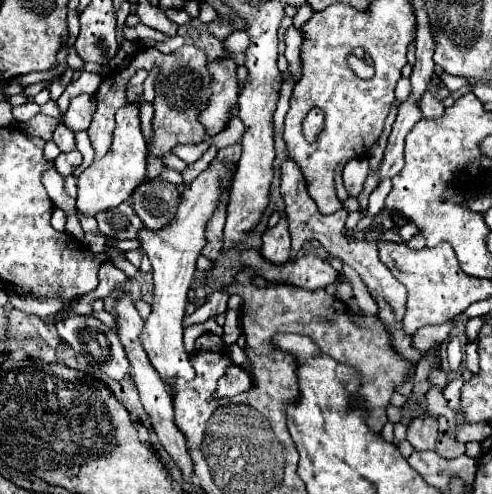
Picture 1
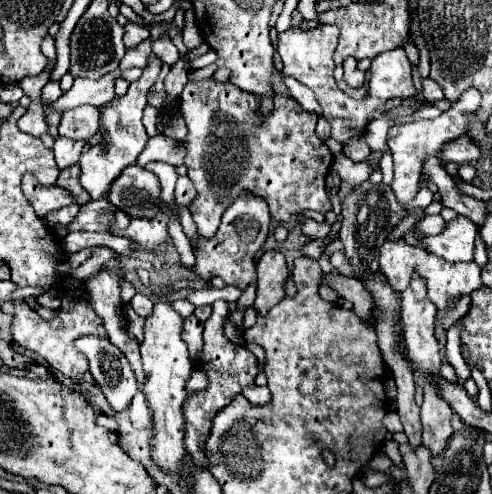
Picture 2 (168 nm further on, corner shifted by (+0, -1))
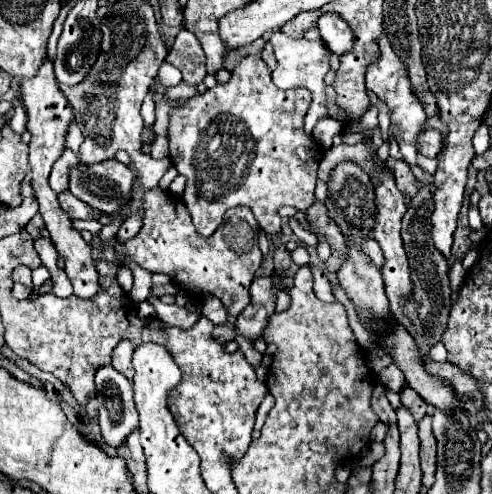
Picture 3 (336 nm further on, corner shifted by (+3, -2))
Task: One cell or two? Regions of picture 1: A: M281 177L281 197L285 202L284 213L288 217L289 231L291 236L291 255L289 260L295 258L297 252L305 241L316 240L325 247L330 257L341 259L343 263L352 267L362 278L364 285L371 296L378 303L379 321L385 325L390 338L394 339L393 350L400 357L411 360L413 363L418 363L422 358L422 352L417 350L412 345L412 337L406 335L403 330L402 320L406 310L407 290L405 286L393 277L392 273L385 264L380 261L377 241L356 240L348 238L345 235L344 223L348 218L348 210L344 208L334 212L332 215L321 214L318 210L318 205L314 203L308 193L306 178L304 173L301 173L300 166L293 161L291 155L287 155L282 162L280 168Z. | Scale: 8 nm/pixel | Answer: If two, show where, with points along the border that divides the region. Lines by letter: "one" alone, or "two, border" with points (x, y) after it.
A: one

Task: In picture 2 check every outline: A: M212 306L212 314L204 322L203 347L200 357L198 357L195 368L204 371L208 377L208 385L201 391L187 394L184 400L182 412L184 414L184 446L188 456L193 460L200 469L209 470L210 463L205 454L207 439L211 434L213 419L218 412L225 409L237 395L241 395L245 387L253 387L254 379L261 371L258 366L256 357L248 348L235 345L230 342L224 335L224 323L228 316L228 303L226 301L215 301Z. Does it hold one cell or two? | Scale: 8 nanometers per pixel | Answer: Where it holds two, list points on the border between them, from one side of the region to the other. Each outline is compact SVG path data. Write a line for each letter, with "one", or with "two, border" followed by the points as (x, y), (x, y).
A: one

